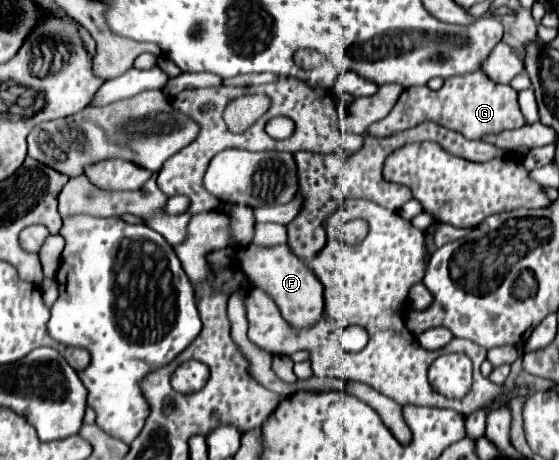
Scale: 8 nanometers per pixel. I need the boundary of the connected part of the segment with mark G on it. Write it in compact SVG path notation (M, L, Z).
M476 71L470 75L446 79L442 89L438 91L432 91L428 87L404 89L394 109L384 119L372 123L366 129L366 135L376 135L380 139L394 135L394 131L412 129L424 121L440 123L446 129L462 133L466 139L482 139L484 135L496 135L500 131L518 129L524 125L524 117L518 107L518 91L510 85L494 83L492 79L488 79L488 75L484 75L484 71Z

